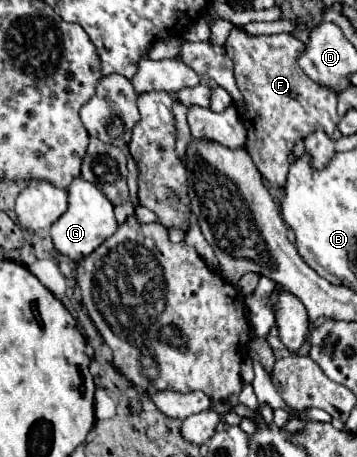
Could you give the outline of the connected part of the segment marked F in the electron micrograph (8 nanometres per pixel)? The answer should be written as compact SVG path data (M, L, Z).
M232 30L226 40L226 52L234 60L236 86L244 98L242 124L246 128L246 152L254 160L260 174L282 188L288 174L288 154L298 138L306 138L314 130L324 130L332 136L340 116L336 114L336 94L322 90L306 78L298 66L298 56L304 52L304 42L292 34L246 36Z

